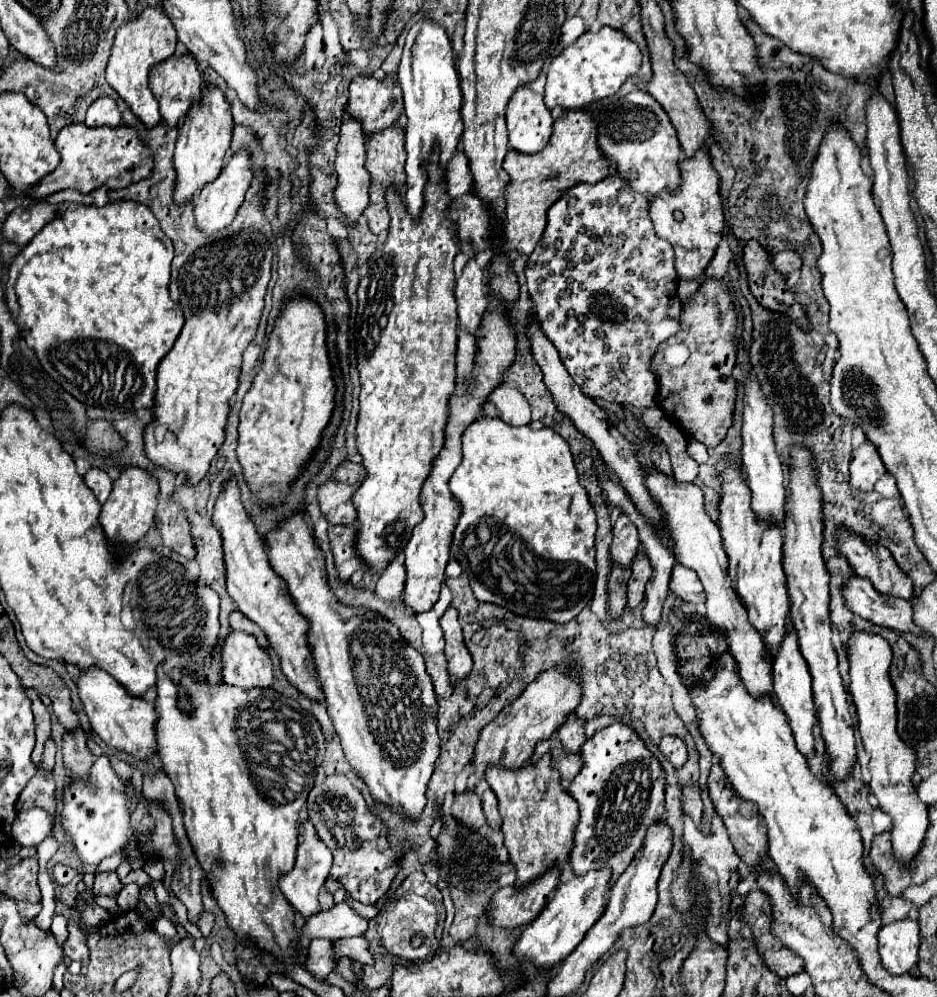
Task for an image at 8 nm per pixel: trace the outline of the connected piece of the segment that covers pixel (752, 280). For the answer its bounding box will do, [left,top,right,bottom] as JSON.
[744,240,808,328]

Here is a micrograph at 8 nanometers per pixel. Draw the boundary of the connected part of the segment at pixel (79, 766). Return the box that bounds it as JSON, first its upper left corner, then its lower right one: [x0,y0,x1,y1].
[62,726,96,778]

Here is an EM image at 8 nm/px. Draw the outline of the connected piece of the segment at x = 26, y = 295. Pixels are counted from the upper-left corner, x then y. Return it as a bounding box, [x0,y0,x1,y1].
[6,200,184,412]

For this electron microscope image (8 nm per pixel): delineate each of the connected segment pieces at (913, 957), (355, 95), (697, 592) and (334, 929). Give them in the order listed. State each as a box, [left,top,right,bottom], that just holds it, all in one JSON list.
[[878,918,918,976],[348,76,402,138],[670,564,706,606],[302,902,368,940]]

